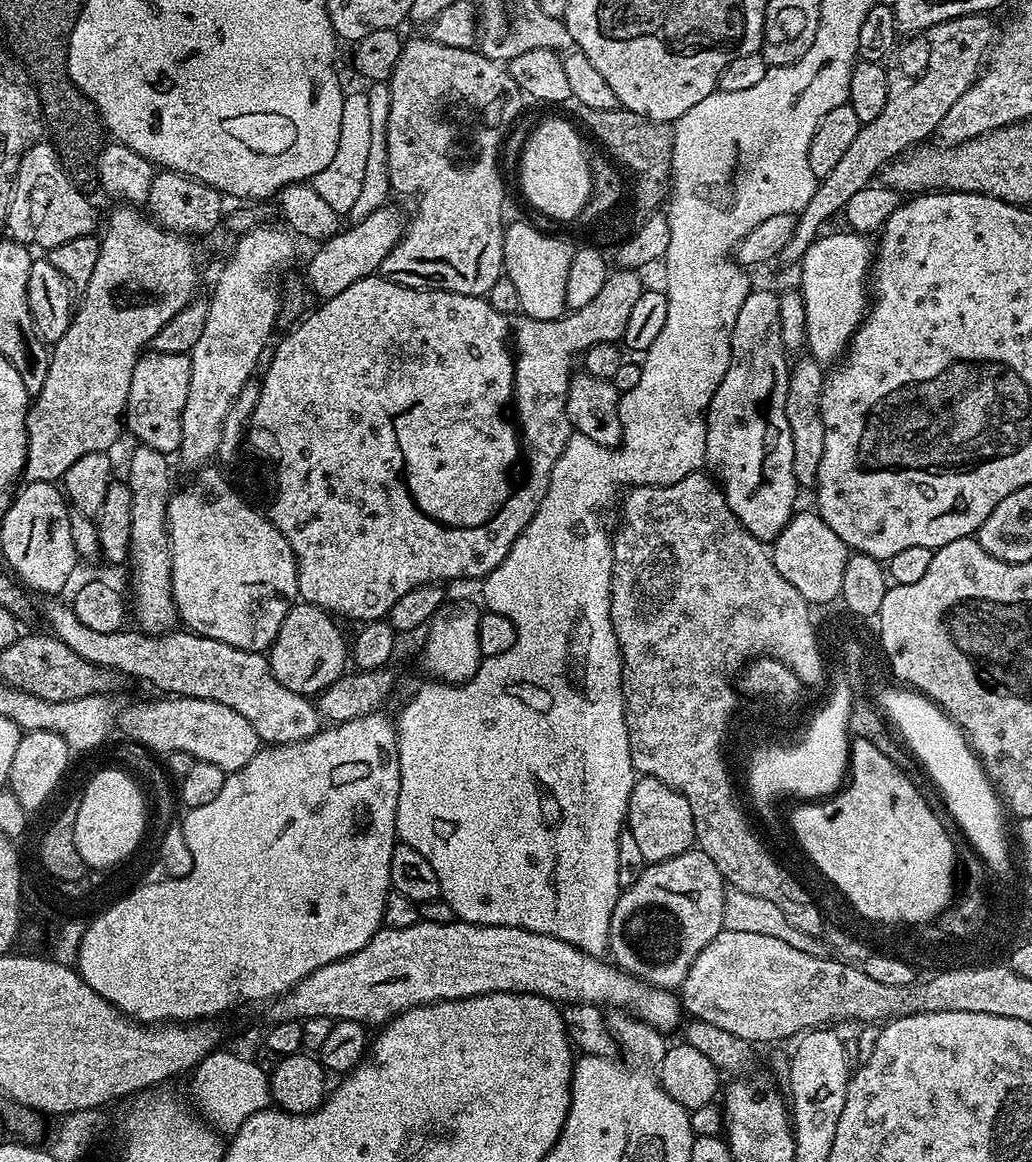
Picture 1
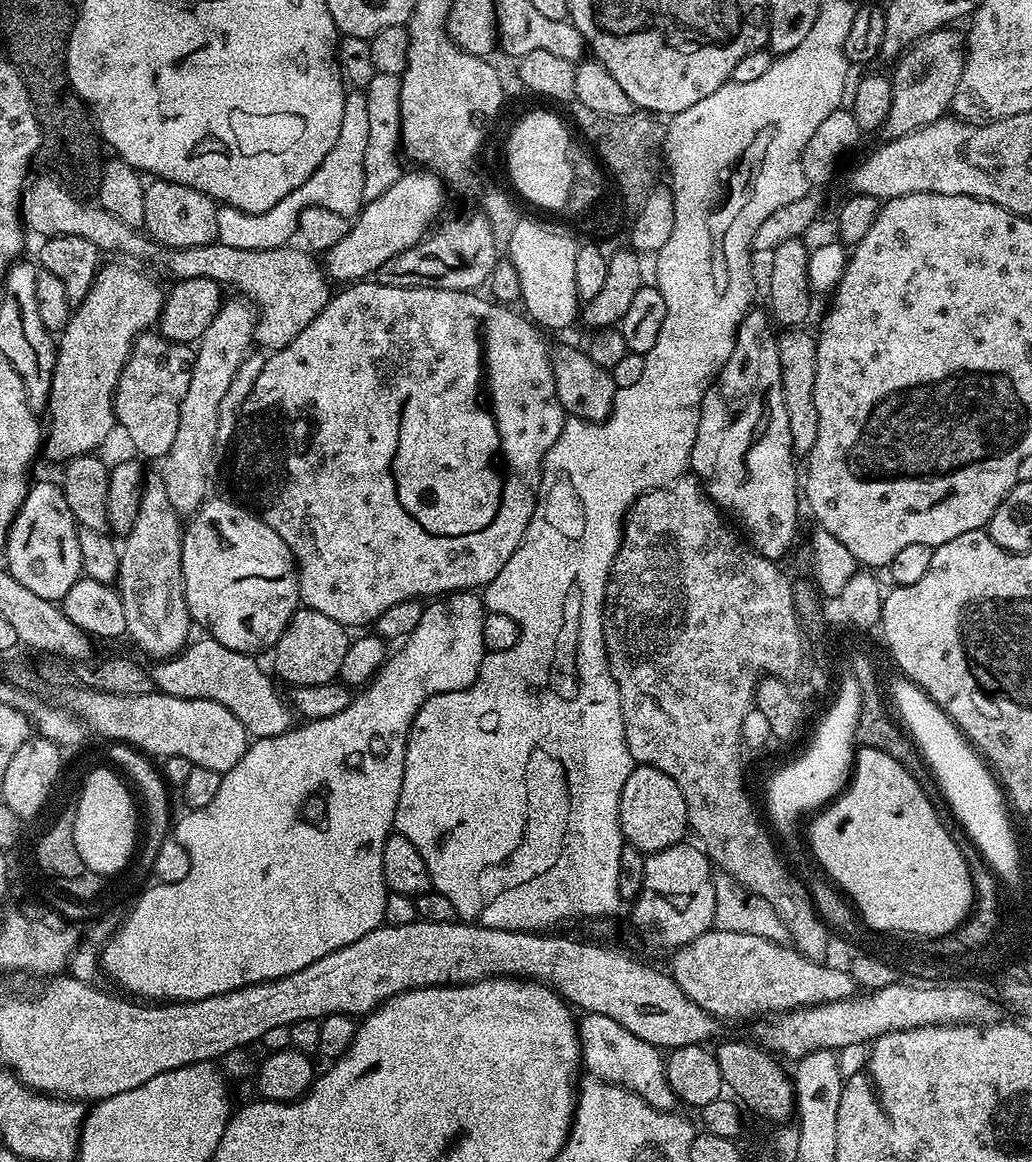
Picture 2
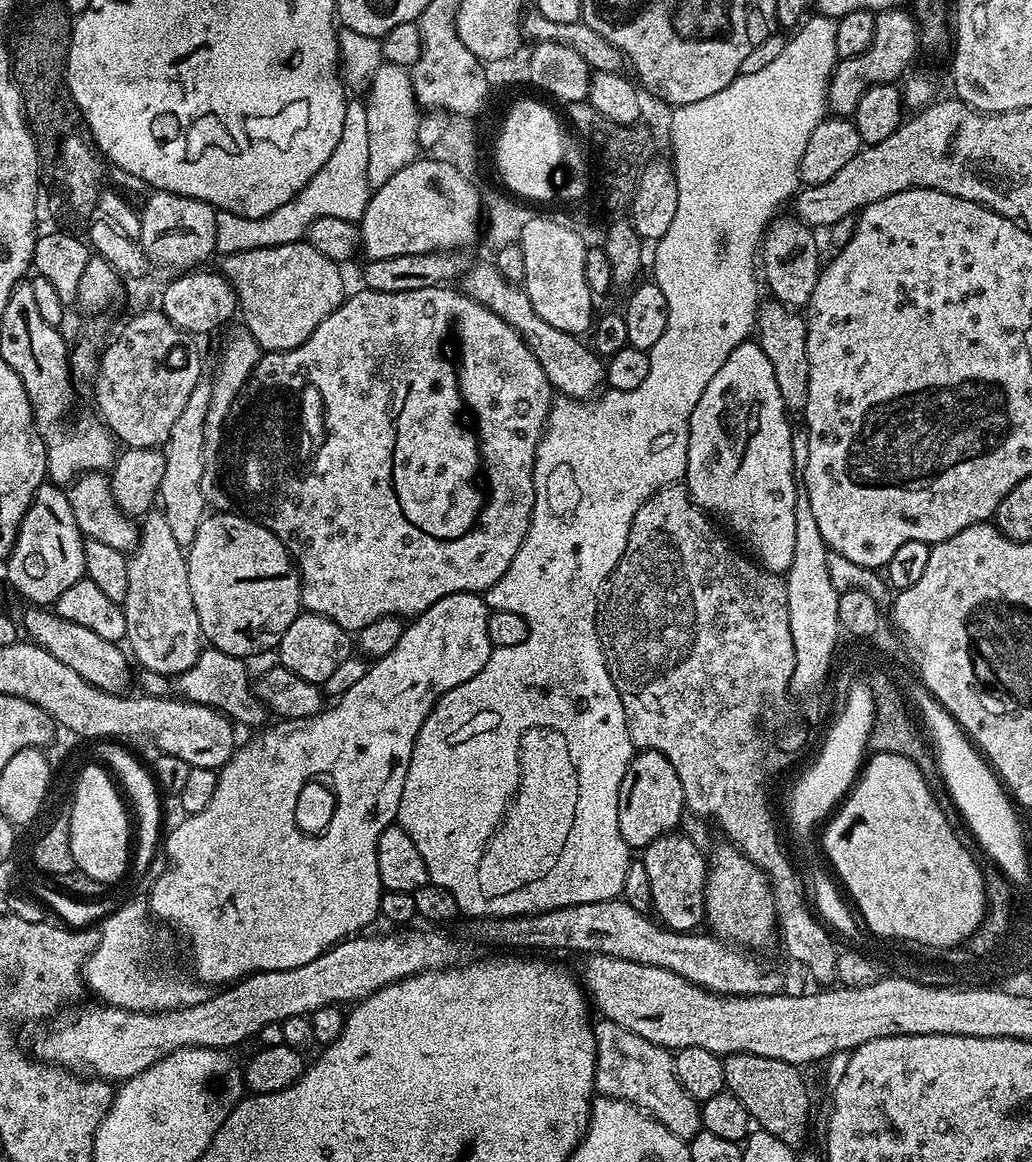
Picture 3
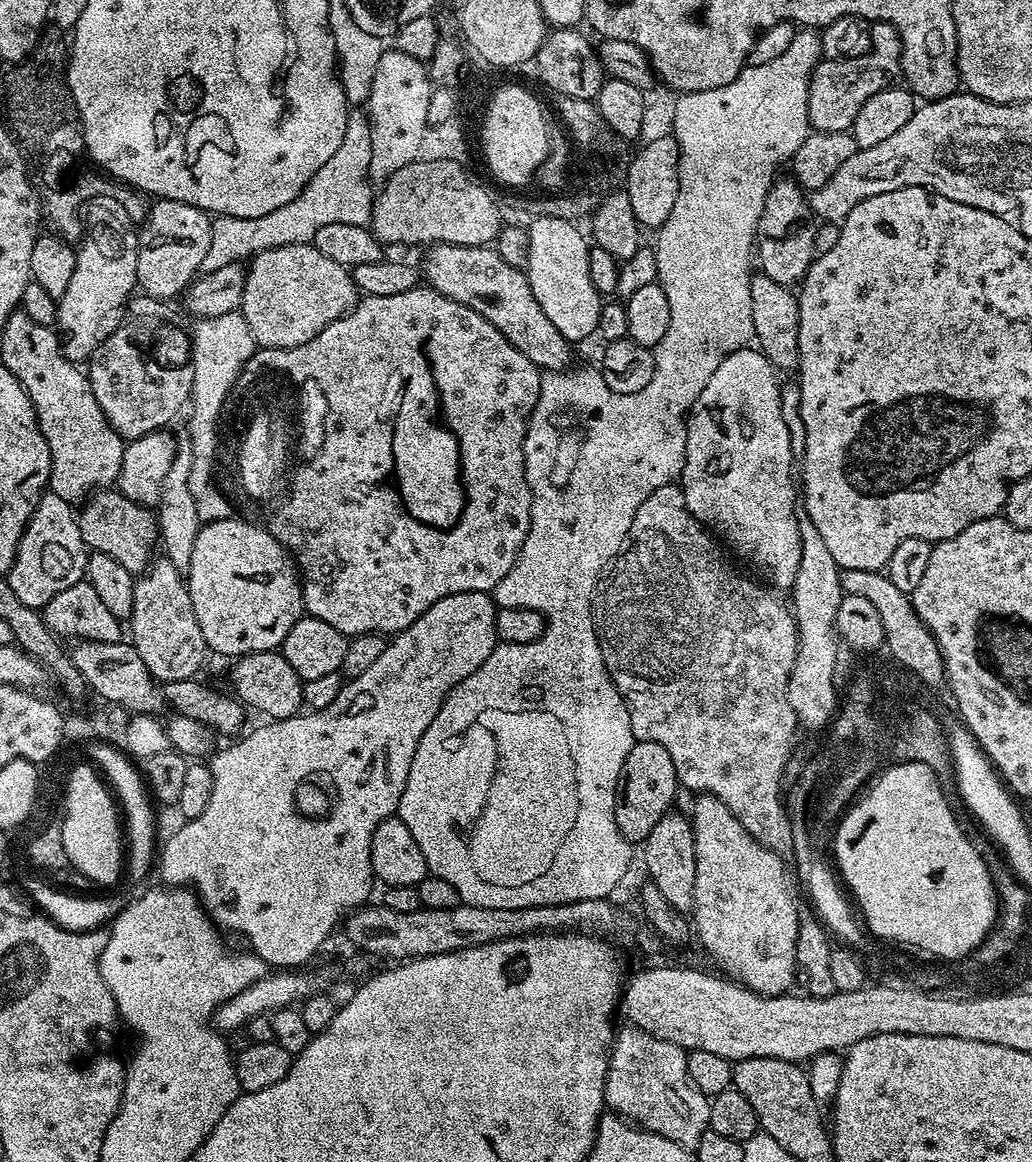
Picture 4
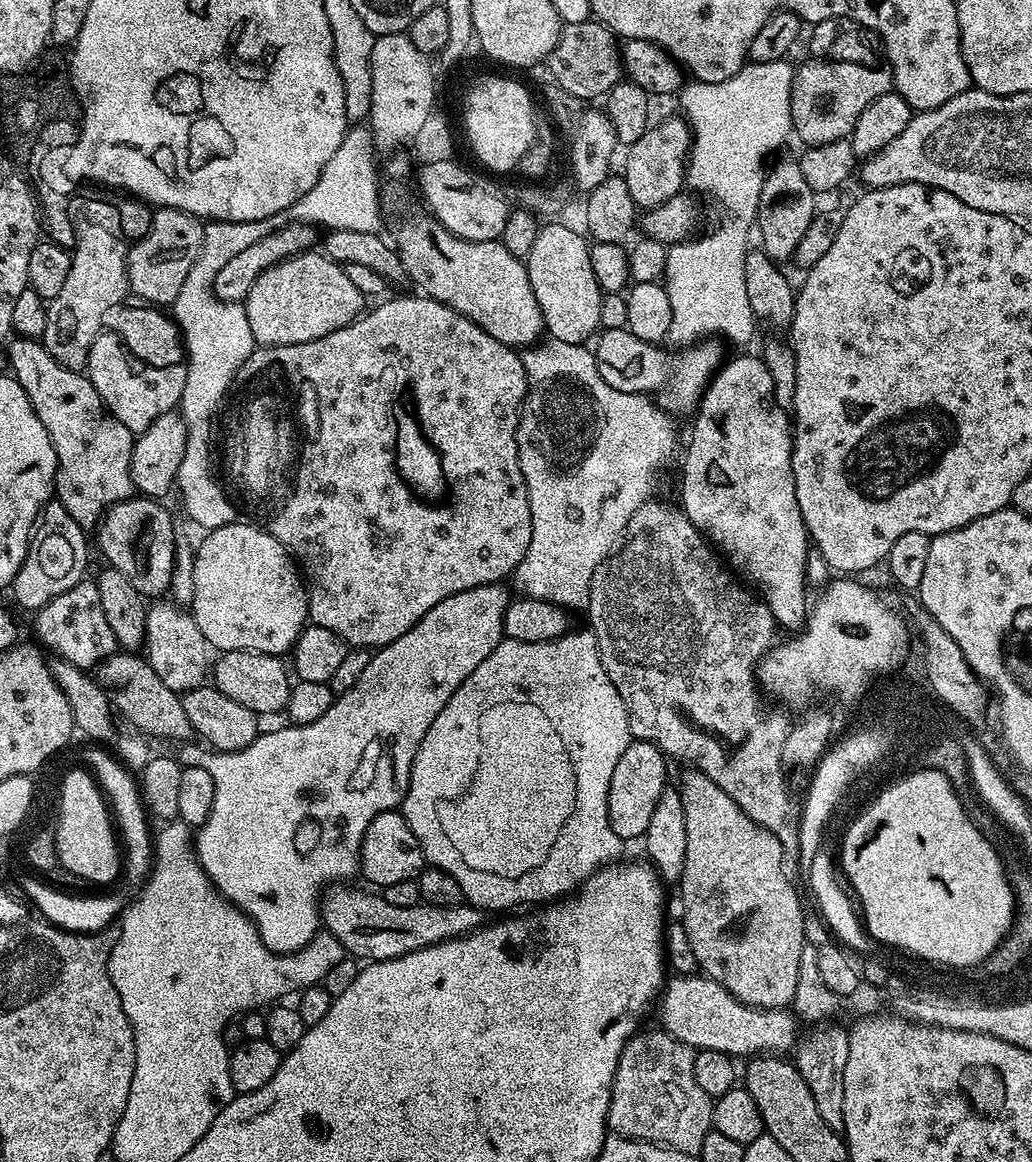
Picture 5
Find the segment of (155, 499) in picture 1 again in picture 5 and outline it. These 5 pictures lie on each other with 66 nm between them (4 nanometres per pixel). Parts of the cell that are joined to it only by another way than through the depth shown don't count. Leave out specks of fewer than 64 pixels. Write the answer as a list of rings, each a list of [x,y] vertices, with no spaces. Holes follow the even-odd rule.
[[[168,598],[149,603],[147,609],[144,642],[146,659],[154,674],[158,674],[158,678],[162,678],[170,690],[181,694],[201,687],[210,672],[210,645],[205,642],[202,630],[198,630],[198,622],[191,611]]]

